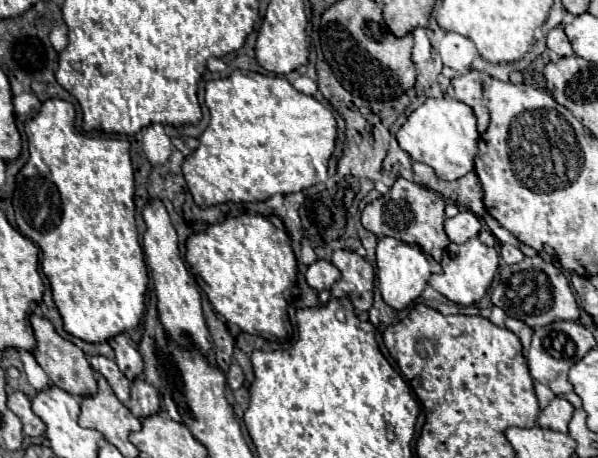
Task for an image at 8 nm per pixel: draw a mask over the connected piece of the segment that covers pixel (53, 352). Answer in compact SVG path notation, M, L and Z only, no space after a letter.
M32 314L30 316L30 324L34 330L34 340L36 340L36 348L32 352L32 356L36 358L36 362L42 366L42 370L48 374L48 378L52 380L52 384L56 384L58 388L76 394L76 396L88 396L96 392L96 378L94 378L94 370L90 368L84 352L72 344L70 340L62 338L50 320Z

